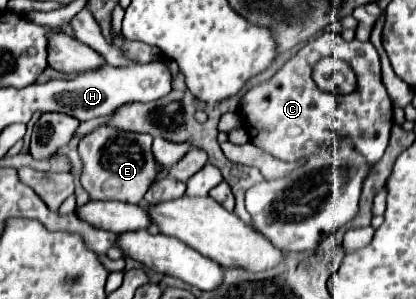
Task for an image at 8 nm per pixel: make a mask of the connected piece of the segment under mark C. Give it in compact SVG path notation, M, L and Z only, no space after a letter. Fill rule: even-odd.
M330 31L308 41L268 81L250 87L238 103L238 113L250 135L250 143L280 161L298 161L302 157L310 157L318 153L322 145L334 145L336 149L340 139L350 137L354 149L370 165L374 165L386 151L394 123L392 101L382 85L380 55L376 47L370 41L344 41L338 33ZM328 55L336 55L350 63L350 67L356 71L362 93L334 95L324 93L314 85L310 77L312 67Z

